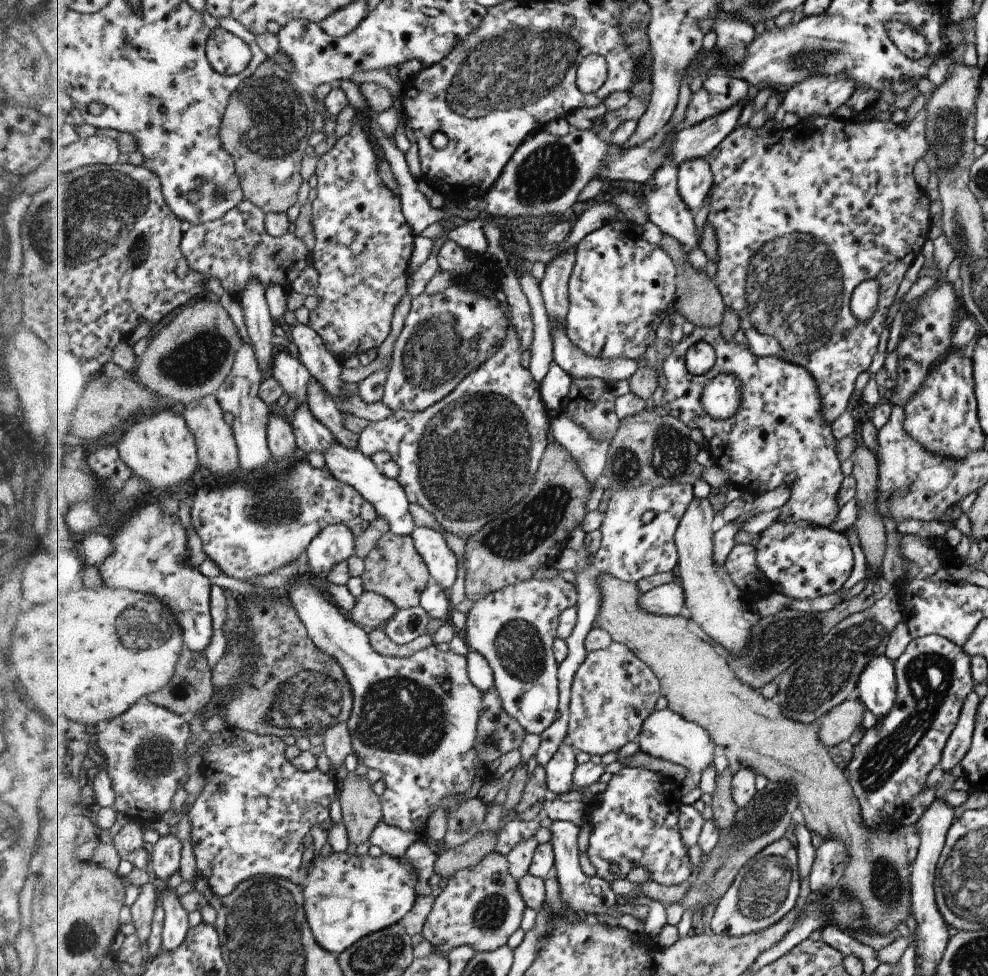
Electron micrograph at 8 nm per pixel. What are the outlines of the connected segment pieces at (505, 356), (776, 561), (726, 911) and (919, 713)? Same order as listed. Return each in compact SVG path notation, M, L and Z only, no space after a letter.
M509 326L507 330L507 338L497 344L498 350L495 352L495 356L491 356L487 362L483 362L477 370L473 370L454 392L451 392L448 396L445 396L439 403L433 404L426 411L414 411L403 410L393 412L389 418L381 420L381 422L371 422L360 433L360 442L358 451L365 456L370 457L377 452L388 452L392 456L392 460L399 466L400 474L396 480L399 480L403 484L406 496L411 503L422 505L435 519L438 519L438 524L442 525L442 528L449 533L469 540L471 536L474 536L477 532L480 532L488 523L495 521L498 517L501 517L505 512L514 508L525 496L531 491L531 486L535 484L535 478L537 478L540 465L542 464L543 456L547 451L547 448L551 444L551 414L550 410L546 408L543 403L541 384L537 384L537 380L530 372L530 368L524 368L521 364L521 342L519 342L519 336L515 334L515 328Z
M776 520L753 541L757 550L757 565L773 586L773 592L796 600L815 600L835 593L845 584L851 572L851 548L843 532L829 527L799 526Z
M790 835L766 847L743 868L731 889L715 908L710 932L727 937L741 937L770 928L797 906L801 882L798 849Z
M935 634L912 639L894 660L895 703L873 728L863 730L861 740L852 746L845 770L850 788L861 806L862 824L867 829L875 833L889 832L904 825L906 805L924 788L929 772L940 762L943 746L956 726L963 702L972 693L969 660L959 646Z

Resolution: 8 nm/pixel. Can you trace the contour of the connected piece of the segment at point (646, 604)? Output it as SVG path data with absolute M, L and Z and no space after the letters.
M678 580L666 583L644 594L640 605L655 615L680 616L686 614L686 590Z

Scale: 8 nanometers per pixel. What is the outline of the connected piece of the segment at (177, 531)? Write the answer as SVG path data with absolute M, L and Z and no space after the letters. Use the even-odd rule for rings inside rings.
M150 494L141 500L124 503L121 528L109 538L113 544L112 556L97 566L105 585L149 592L161 598L177 616L183 630L184 644L193 652L206 654L214 636L214 618L211 610L211 579L197 568L189 566L189 545L185 526L177 514L165 512L158 496ZM153 500L153 502L151 502Z

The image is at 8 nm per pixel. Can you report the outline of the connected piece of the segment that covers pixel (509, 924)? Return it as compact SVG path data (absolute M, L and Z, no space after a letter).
M494 851L477 867L458 871L448 878L448 884L436 898L421 934L429 941L433 951L445 956L449 956L460 947L473 948L477 953L491 953L505 947L507 940L521 928L523 914L527 908L528 905L520 892L518 881L511 875L508 859Z

